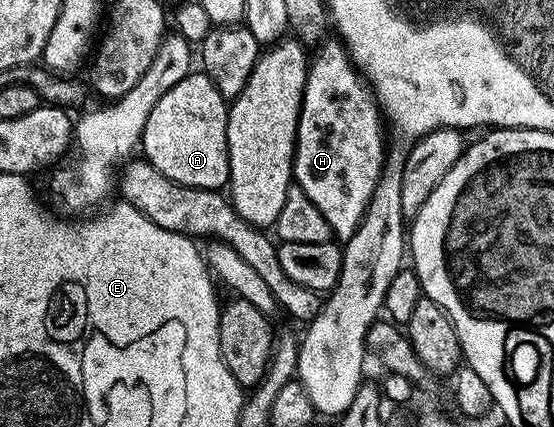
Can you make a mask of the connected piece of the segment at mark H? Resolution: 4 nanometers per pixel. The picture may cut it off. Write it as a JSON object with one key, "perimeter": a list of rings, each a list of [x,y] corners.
{"perimeter":[[[326,39],[320,42],[316,49],[317,54],[314,57],[312,54],[309,61],[309,74],[305,80],[305,90],[301,92],[301,114],[297,124],[297,141],[293,145],[293,181],[301,188],[303,195],[307,195],[307,199],[311,199],[311,203],[315,203],[315,207],[319,207],[319,215],[323,215],[323,219],[327,219],[330,234],[338,242],[346,243],[352,239],[352,236],[355,235],[358,227],[360,227],[365,212],[367,212],[371,203],[372,193],[375,191],[376,184],[383,179],[384,173],[381,172],[385,169],[385,133],[387,137],[387,125],[383,120],[381,107],[377,103],[377,98],[373,95],[369,82],[358,73],[356,65],[353,64],[353,61],[349,58],[349,53],[345,50],[344,44],[337,39]]]}

